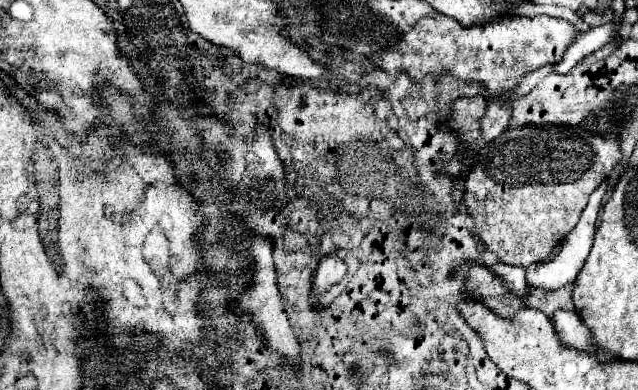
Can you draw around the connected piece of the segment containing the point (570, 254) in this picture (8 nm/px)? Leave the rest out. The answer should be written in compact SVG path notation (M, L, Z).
M605 179L589 197L589 203L587 207L583 209L581 217L579 217L579 223L575 225L575 229L563 239L563 243L559 245L559 253L551 259L551 261L537 261L533 265L527 267L527 283L531 287L539 287L539 289L547 289L547 291L553 291L553 289L559 289L559 287L565 287L569 283L575 281L577 273L581 271L589 251L591 251L591 243L593 243L593 235L595 235L595 219L597 219L597 213L599 213L599 207L601 207L601 199L605 197L605 193L611 189L611 183L609 179Z

